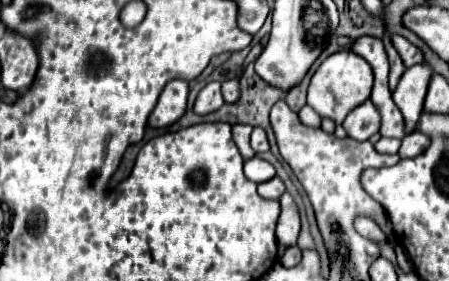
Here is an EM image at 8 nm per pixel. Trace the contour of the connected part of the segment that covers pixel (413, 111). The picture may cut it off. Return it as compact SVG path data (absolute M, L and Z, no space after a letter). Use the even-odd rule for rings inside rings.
M414 65L404 71L396 91L392 93L392 99L406 121L406 135L412 133L418 125L430 77L432 77L430 65Z

